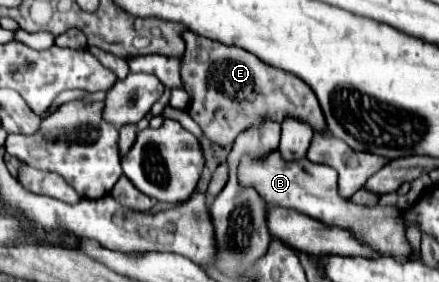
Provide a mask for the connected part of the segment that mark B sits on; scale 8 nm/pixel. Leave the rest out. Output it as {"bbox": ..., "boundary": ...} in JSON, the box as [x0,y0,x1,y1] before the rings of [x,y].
{"bbox":[238,151,410,259],"boundary":[[[274,151],[266,155],[264,159],[244,157],[244,161],[238,167],[238,179],[242,185],[252,185],[254,189],[258,189],[258,193],[266,199],[268,205],[296,209],[314,219],[320,219],[322,223],[350,229],[364,243],[374,245],[374,249],[382,251],[384,255],[390,255],[396,259],[406,259],[410,255],[410,243],[404,237],[404,225],[400,221],[400,211],[392,207],[380,207],[380,205],[360,207],[360,205],[354,205],[342,199],[336,191],[338,175],[328,165],[310,163],[306,157],[300,161],[286,163],[280,157],[280,153]]]}

